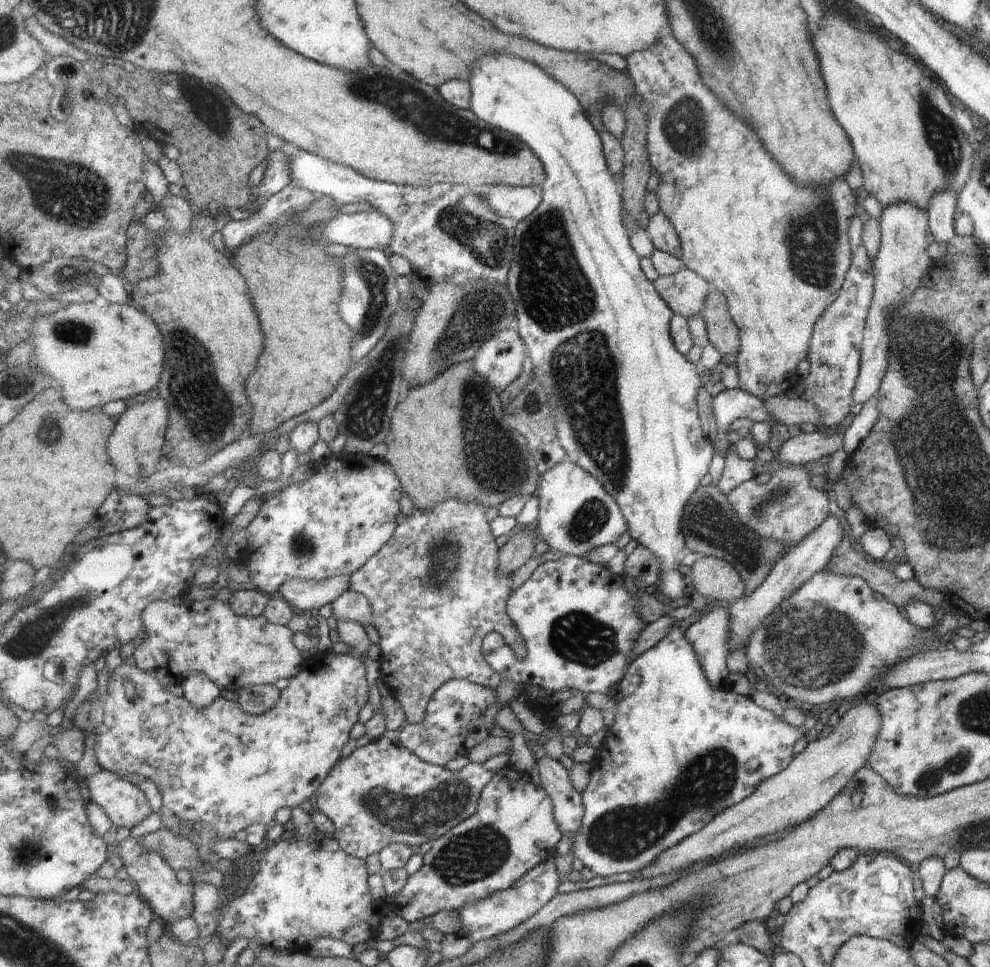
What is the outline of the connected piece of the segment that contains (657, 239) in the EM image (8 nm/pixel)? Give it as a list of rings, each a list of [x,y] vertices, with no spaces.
[[[663,211],[650,218],[646,232],[655,249],[675,255],[680,259],[684,257],[681,239],[673,223]]]

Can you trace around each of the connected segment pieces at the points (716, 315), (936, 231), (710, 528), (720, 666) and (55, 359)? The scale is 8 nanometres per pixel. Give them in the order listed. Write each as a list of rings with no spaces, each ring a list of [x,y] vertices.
[[[710,289],[704,302],[704,310],[699,314],[704,320],[708,336],[708,344],[713,346],[720,355],[737,354],[741,346],[738,327],[731,322],[727,314],[725,297],[717,290]]]
[[[939,191],[934,194],[925,210],[927,233],[935,242],[949,242],[954,236],[952,220],[956,210],[955,191]]]
[[[711,483],[706,486],[699,485],[690,502],[691,504],[689,504],[689,508],[687,508],[682,518],[682,530],[686,538],[686,551],[697,552],[699,556],[723,559],[725,562],[730,563],[741,576],[742,582],[745,584],[744,595],[755,590],[755,587],[761,584],[775,562],[786,553],[786,548],[780,545],[780,542],[773,539],[761,538],[753,531],[743,528],[735,512],[727,504],[726,496],[718,491],[716,485],[712,485]]]
[[[710,605],[685,633],[694,646],[706,681],[715,689],[719,689],[729,676],[725,667],[725,656],[729,653],[726,648],[726,640],[729,637],[729,615],[726,605]]]
[[[101,300],[89,303],[67,304],[52,315],[39,317],[34,324],[32,338],[35,352],[31,359],[41,373],[54,378],[64,392],[67,404],[75,410],[86,411],[104,407],[115,401],[145,399],[157,388],[166,364],[166,340],[158,324],[143,309],[137,310],[125,303],[105,303]]]

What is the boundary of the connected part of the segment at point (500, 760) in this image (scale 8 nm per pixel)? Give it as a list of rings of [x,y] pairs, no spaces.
[[[383,736],[340,760],[319,788],[313,804],[335,826],[334,835],[343,850],[365,859],[393,843],[419,847],[459,826],[477,812],[483,789],[507,766],[509,753],[452,771],[425,762],[396,740]]]

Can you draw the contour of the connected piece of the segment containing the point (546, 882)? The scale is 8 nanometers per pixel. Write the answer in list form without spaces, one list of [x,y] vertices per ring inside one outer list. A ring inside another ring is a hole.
[[[553,857],[539,863],[525,877],[510,889],[492,894],[484,901],[465,905],[461,913],[462,929],[457,936],[466,937],[471,944],[489,940],[494,936],[509,932],[516,926],[535,916],[552,898],[557,896],[559,874],[553,863]]]

